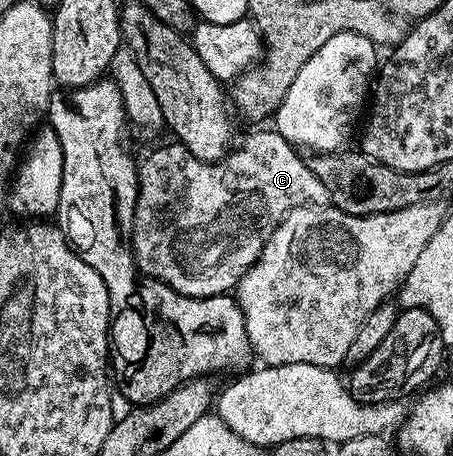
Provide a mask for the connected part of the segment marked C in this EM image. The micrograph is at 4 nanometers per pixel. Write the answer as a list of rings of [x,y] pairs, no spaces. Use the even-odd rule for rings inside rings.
[[[264,128],[253,129],[256,130],[253,134],[246,135],[244,139],[241,137],[238,145],[229,150],[219,162],[203,162],[198,156],[191,154],[185,146],[179,144],[160,146],[157,150],[150,151],[145,156],[144,162],[142,158],[138,166],[140,179],[138,180],[138,188],[136,189],[134,209],[130,214],[130,245],[132,255],[136,257],[136,268],[141,274],[146,274],[150,278],[157,278],[159,282],[165,282],[170,288],[177,290],[179,294],[185,294],[191,298],[209,298],[210,296],[227,294],[235,291],[237,284],[242,280],[242,276],[246,276],[246,272],[258,260],[258,256],[262,252],[266,240],[270,240],[270,236],[278,228],[278,224],[282,224],[284,217],[294,207],[329,205],[326,184],[322,184],[322,180],[318,180],[318,176],[314,176],[314,172],[302,157],[301,151],[282,137],[274,128],[268,128],[268,130],[260,129]]]

